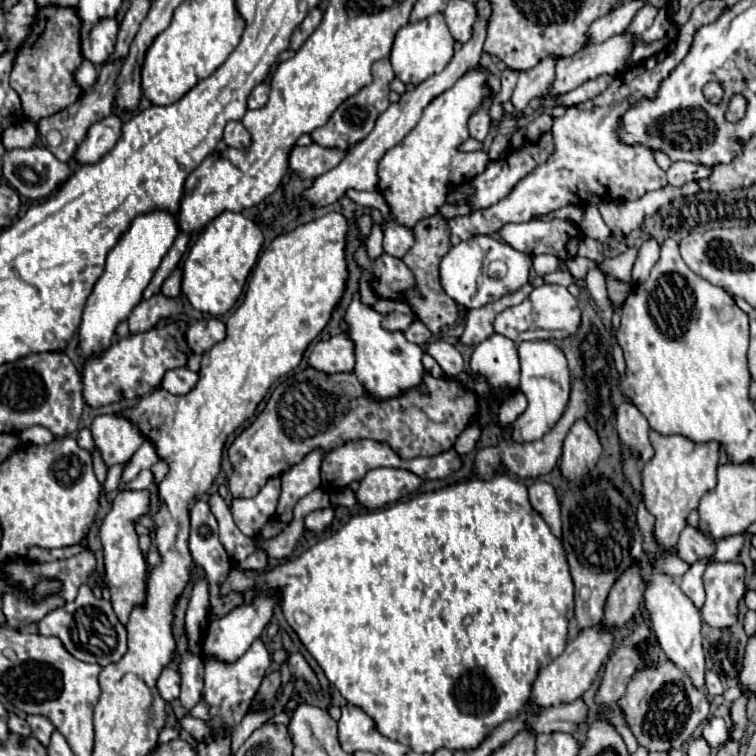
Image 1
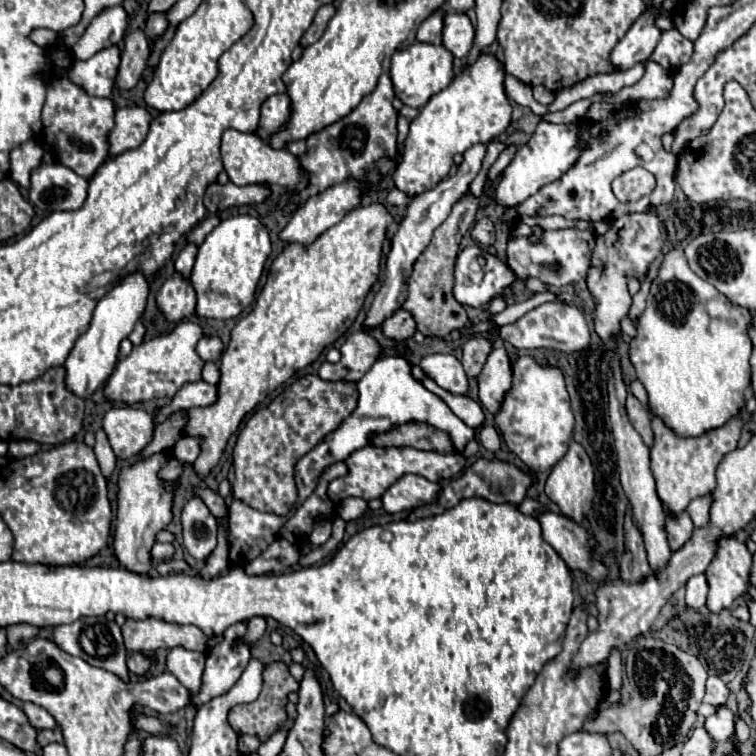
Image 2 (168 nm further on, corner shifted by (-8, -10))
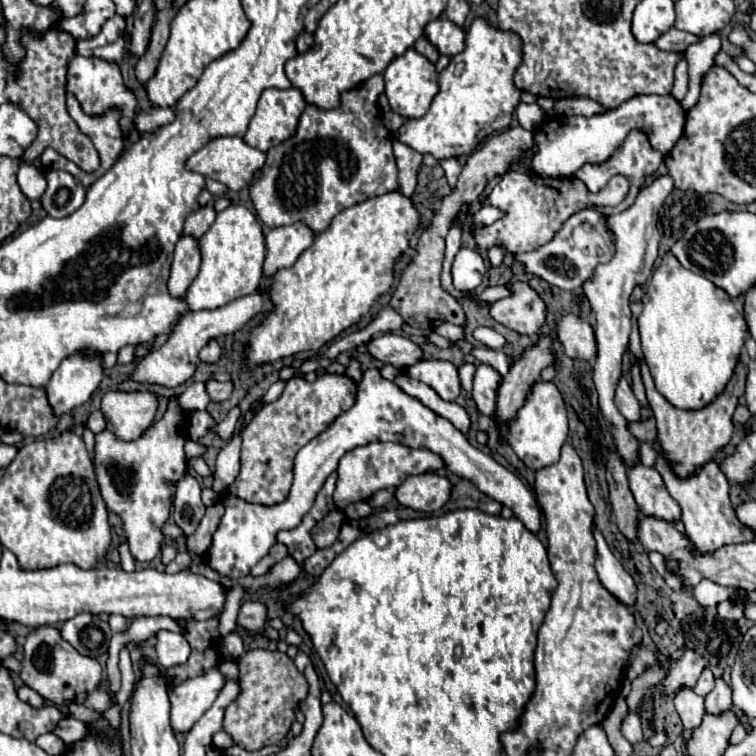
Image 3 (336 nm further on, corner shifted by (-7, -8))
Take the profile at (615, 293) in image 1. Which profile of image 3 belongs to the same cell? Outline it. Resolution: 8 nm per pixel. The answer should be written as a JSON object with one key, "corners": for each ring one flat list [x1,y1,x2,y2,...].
{"corners":[[740,360,734,368,732,380,726,384,724,392,720,392,720,396,716,396,716,400,712,400,712,404,706,404,704,408,698,410,680,410,676,406,672,406,654,386,654,380,648,372,648,366,645,362,640,365,642,380,646,386,646,394,648,394,648,402,652,406,652,412,656,416,656,424,658,424,658,440,660,446,666,454,666,458,672,464,672,470,686,478,690,476,696,468,704,466,708,460,714,458,716,450,724,448,734,432,732,426,732,412,738,404,738,396,744,392,744,384,746,384,746,364]]}

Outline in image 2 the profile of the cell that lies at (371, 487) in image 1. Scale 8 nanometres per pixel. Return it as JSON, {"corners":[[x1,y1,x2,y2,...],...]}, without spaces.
{"corners":[[405,474,393,486,389,486,389,490,385,490,381,502,385,512,397,514,403,510,411,510,435,502,437,494,439,494,439,486,435,482,429,482,423,476]]}

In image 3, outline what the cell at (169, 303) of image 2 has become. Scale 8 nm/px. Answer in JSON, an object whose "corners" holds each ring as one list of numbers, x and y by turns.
{"corners":[[182,236,176,244,172,272,168,278,168,290,172,296,182,298,186,296,188,286,198,276,200,268,200,246,194,236]]}

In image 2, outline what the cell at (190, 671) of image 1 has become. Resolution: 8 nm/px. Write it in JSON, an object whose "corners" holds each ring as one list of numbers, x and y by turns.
{"corners":[[173,648,167,656,167,668,189,690,189,694,195,696,197,690,201,688,205,654,203,652,189,652,185,648]]}

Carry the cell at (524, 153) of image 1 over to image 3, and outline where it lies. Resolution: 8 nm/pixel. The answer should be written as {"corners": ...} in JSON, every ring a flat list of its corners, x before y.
{"corners":[[672,94,634,96,632,100,626,100,614,110,594,114,590,118,576,116,576,126,552,118,536,130,538,152,530,158,530,172,546,178,564,178,578,172,584,164,602,164,604,160,608,160,608,156,612,156,612,152,616,152,616,148,620,148,620,144,632,130,644,132,652,148,666,156,684,134,684,120,686,112]]}

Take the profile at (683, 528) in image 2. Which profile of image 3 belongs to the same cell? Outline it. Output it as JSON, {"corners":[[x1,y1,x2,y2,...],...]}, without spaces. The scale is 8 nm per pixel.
{"corners":[[640,462,626,468,630,490,644,516,658,516,674,524,680,518,680,506,668,494,662,476,656,468,646,468]]}

